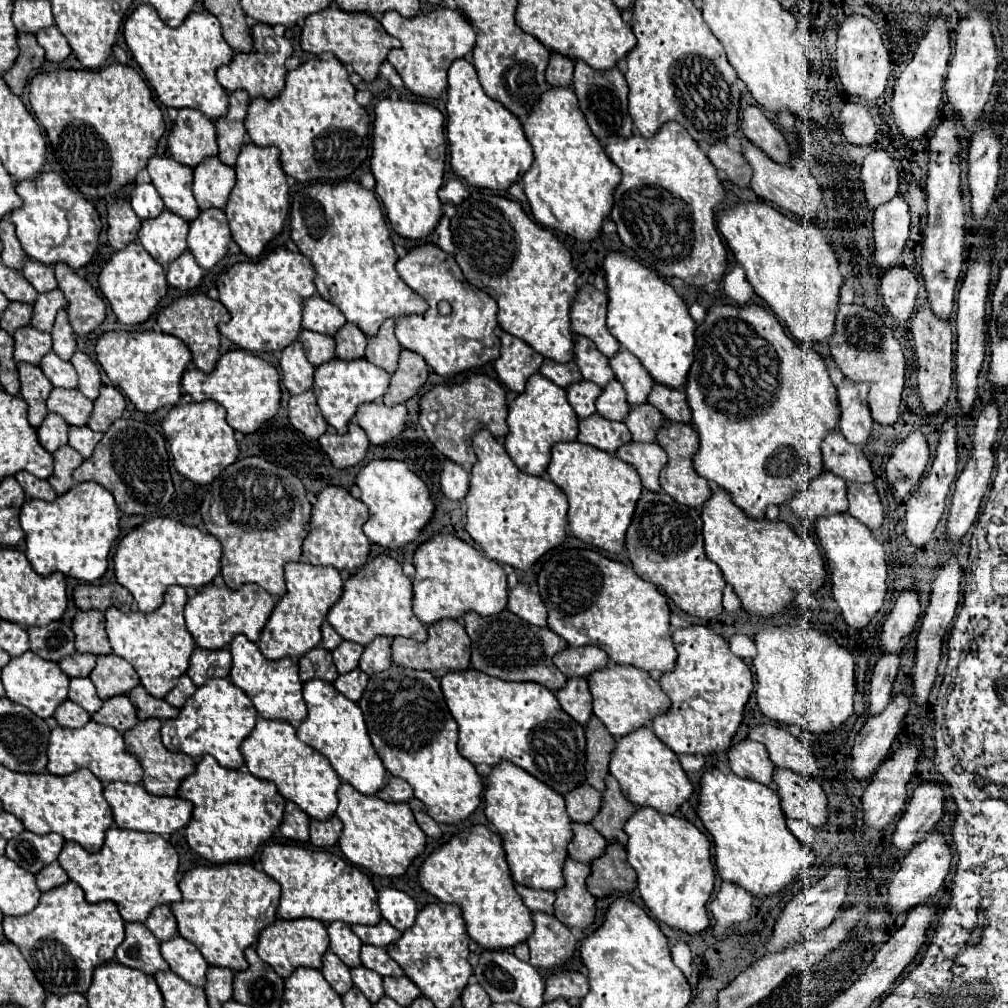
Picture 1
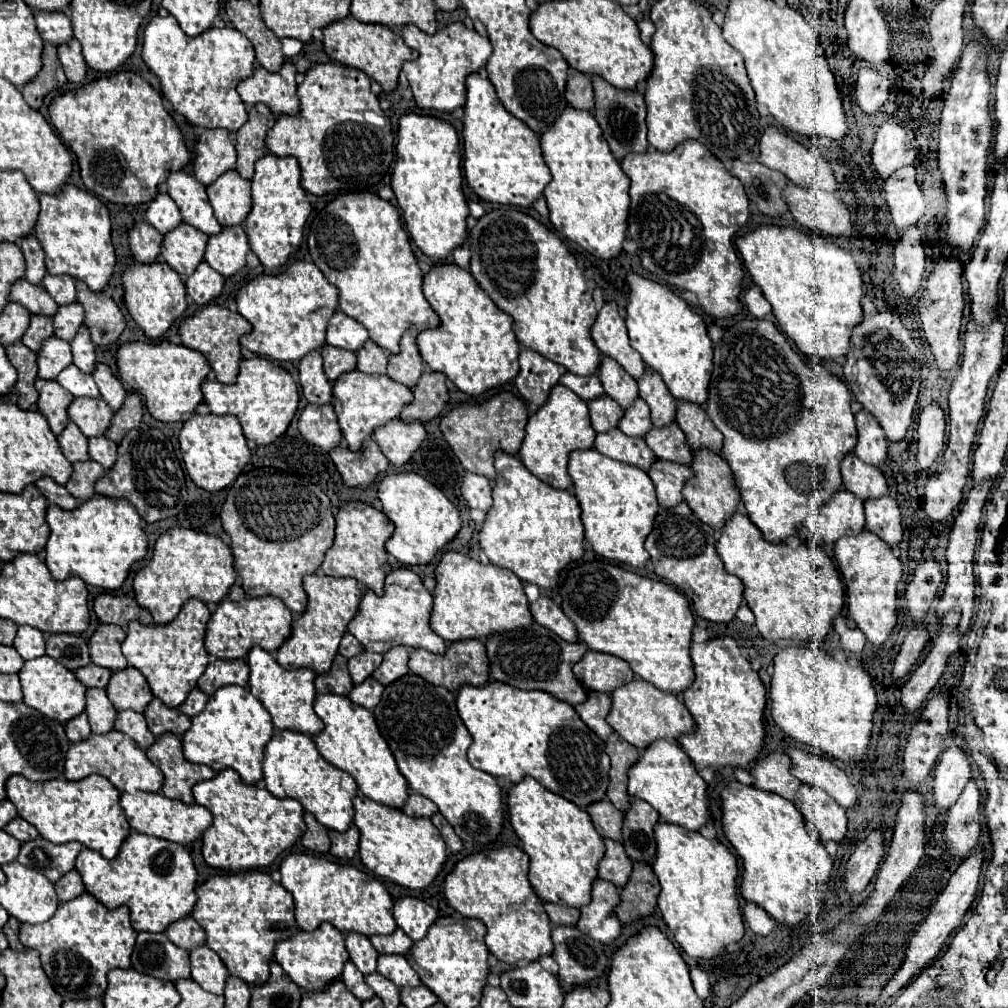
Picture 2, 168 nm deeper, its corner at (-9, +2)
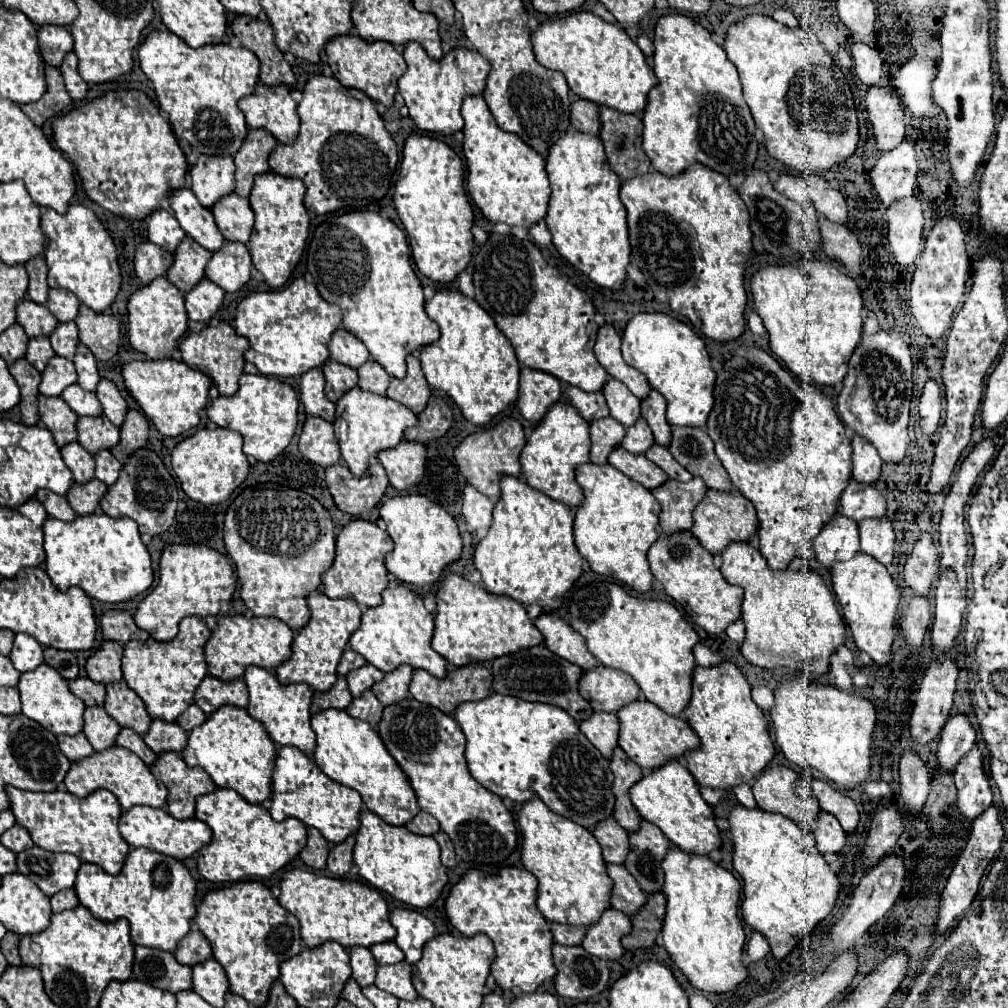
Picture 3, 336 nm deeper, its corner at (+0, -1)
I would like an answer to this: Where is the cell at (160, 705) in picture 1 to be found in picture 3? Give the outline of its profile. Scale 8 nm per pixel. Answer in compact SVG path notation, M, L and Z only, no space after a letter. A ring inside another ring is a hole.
M154 720L148 734L144 736L144 742L156 754L162 754L162 752L178 752L180 754L188 742L188 734L176 722Z

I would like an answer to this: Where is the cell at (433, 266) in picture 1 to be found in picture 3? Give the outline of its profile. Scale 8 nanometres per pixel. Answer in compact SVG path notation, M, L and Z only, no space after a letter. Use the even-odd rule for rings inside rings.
M440 290L426 302L426 314L438 324L440 340L420 350L424 376L432 388L444 390L474 426L490 424L518 398L520 362L508 338L496 328L492 316L472 298L456 290Z

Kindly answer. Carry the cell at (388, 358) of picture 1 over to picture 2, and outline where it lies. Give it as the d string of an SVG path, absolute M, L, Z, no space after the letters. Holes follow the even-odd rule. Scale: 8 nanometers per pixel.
M405 333L401 337L401 351L397 355L389 355L387 375L397 383L403 383L407 387L415 387L423 369L425 369L425 365L423 365L419 351L417 351L415 337L411 333Z

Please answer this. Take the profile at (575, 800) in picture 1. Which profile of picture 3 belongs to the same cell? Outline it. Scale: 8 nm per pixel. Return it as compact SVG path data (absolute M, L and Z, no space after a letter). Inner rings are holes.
M614 818L600 822L594 830L594 836L598 838L604 860L608 864L624 864L628 854L628 832Z

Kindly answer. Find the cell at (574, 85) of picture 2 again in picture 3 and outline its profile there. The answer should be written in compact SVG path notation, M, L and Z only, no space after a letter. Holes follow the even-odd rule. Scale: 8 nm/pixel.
M576 100L572 102L572 128L576 128L578 132L586 132L586 134L594 134L598 136L600 132L600 116L598 116L600 108L594 102L588 100Z

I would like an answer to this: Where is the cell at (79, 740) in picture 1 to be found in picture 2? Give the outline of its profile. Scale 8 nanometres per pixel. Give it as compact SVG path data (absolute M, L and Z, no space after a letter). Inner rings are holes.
M107 731L103 735L91 733L89 739L83 739L83 743L73 743L67 751L65 757L65 777L69 781L79 781L91 773L99 773L105 775L119 791L125 789L139 789L139 791L161 791L163 785L163 773L157 765L153 765L145 751L141 747L137 747L137 743L121 733L121 731Z

